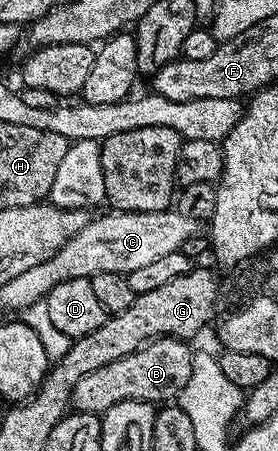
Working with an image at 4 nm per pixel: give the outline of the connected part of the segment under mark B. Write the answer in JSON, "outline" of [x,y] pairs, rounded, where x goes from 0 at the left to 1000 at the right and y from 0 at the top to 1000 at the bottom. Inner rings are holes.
{"outline":[[[629,745],[540,756],[482,785],[453,785],[453,794],[424,794],[424,803],[396,803],[396,812],[367,812],[367,820],[338,820],[338,829],[291,838],[281,856],[259,860],[255,902],[281,914],[367,918],[396,909],[396,900],[424,900],[424,891],[457,887],[629,889],[683,843],[694,774],[676,769],[665,756]]]}

